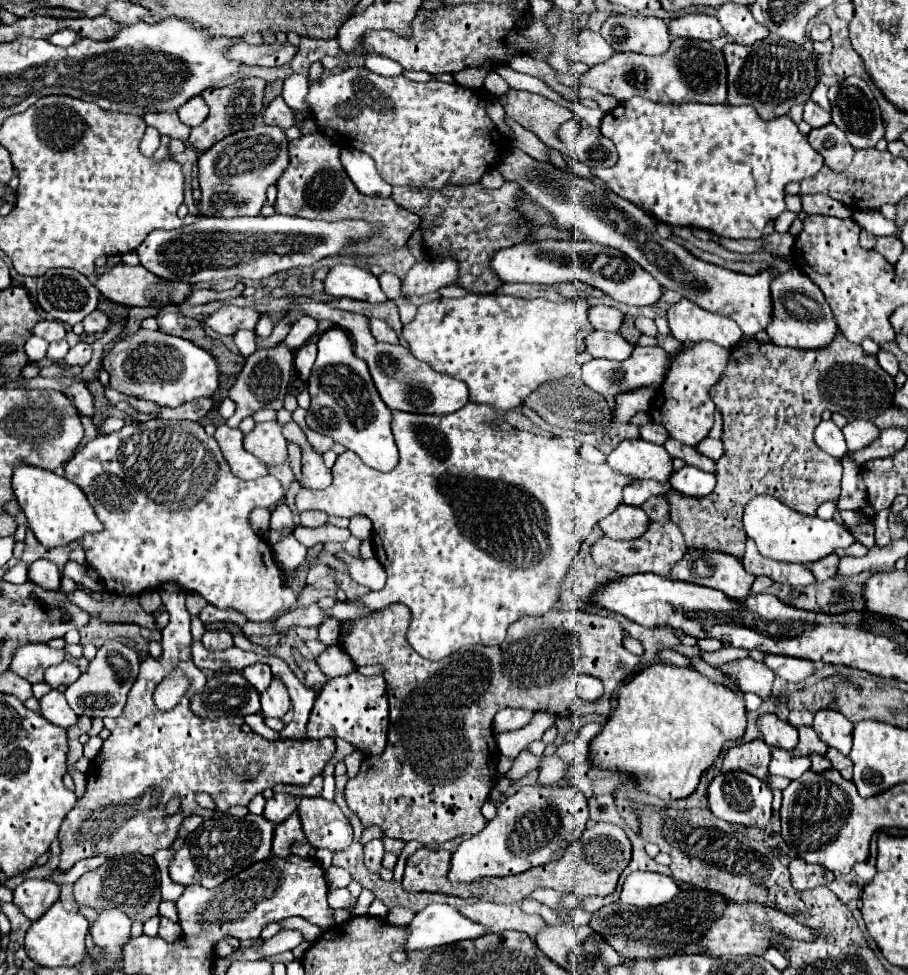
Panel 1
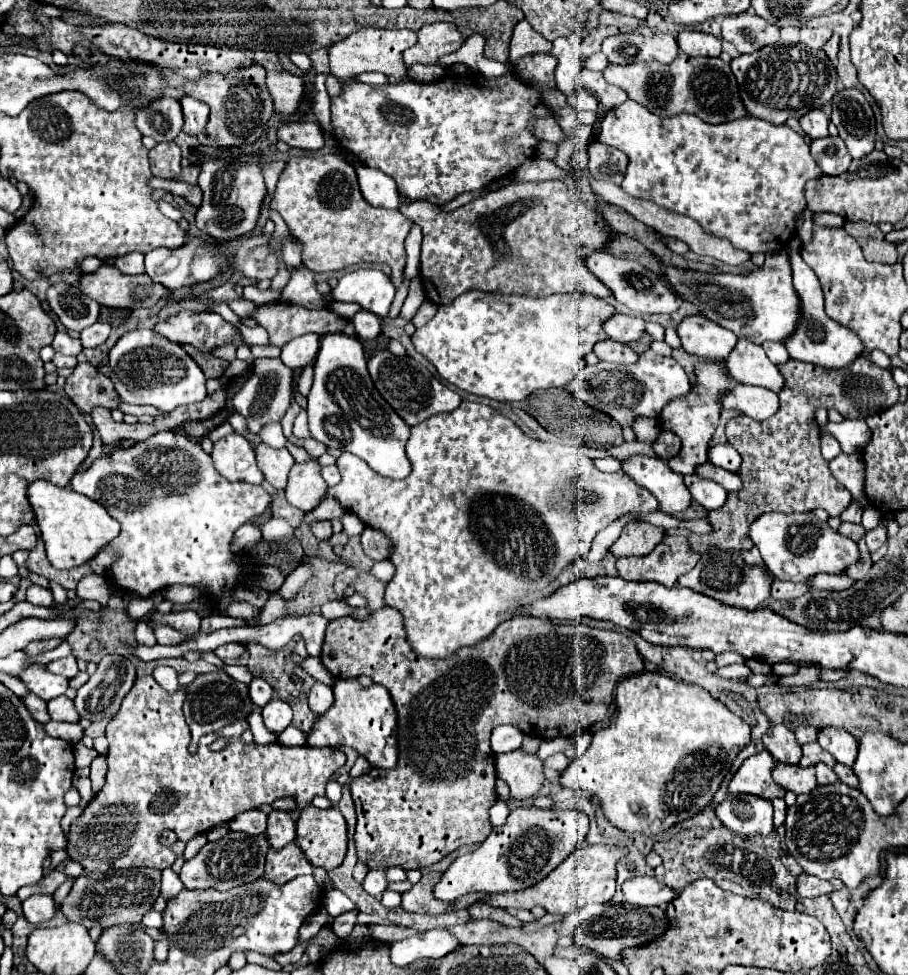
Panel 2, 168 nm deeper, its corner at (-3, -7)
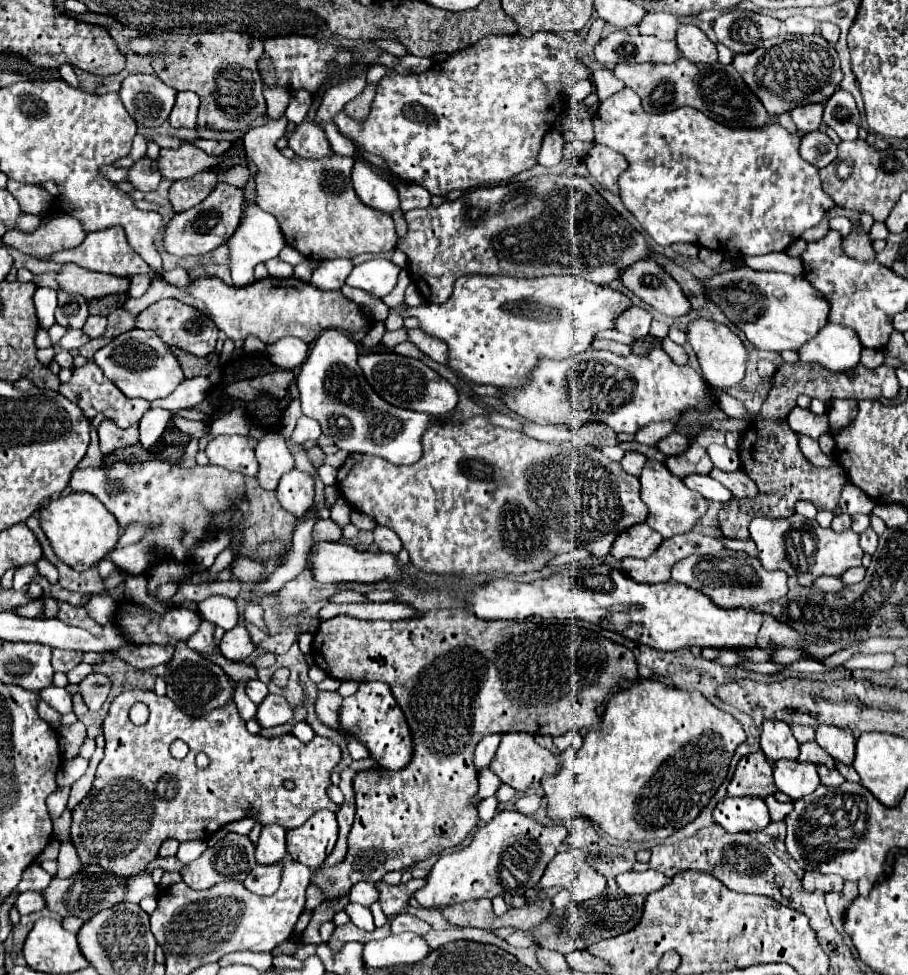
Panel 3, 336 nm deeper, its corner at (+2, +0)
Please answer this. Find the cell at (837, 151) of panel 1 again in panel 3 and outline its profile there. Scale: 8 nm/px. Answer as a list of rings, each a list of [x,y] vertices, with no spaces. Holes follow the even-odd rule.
[[[824,130],[810,132],[802,138],[800,156],[816,168],[828,166],[836,158],[836,144],[828,138]]]

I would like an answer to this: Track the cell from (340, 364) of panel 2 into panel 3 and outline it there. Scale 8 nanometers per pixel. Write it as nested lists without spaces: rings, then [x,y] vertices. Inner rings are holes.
[[[324,330],[298,376],[302,412],[318,420],[322,432],[346,452],[380,456],[392,464],[418,462],[422,456],[422,434],[430,426],[432,416],[384,402],[370,388],[356,360],[358,348],[346,334],[340,330]]]

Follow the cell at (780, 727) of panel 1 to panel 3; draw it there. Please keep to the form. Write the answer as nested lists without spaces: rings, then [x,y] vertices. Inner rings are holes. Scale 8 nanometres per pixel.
[[[780,720],[762,722],[760,748],[770,762],[798,758],[798,742],[792,738],[790,726]]]

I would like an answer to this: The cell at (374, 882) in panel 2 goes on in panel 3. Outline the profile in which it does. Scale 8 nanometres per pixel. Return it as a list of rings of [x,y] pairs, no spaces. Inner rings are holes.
[[[358,882],[358,886],[352,886],[350,894],[348,894],[350,902],[358,902],[362,906],[372,906],[378,898],[378,890],[376,884],[370,882]]]

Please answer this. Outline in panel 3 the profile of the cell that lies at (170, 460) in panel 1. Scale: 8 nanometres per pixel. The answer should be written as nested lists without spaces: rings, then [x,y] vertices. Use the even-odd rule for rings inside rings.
[[[162,460],[126,464],[116,462],[110,468],[84,468],[74,470],[70,478],[72,492],[88,492],[98,498],[118,520],[124,530],[130,522],[148,522],[146,536],[126,548],[116,548],[110,554],[110,560],[138,576],[144,574],[150,566],[148,548],[156,548],[162,554],[186,562],[194,546],[206,538],[206,528],[214,512],[224,512],[230,508],[232,494],[244,494],[244,476],[228,472],[218,466],[196,466],[192,472],[184,472],[180,464],[170,464]]]

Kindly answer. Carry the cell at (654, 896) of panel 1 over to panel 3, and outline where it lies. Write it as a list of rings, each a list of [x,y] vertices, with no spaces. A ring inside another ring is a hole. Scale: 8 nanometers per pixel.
[[[658,870],[624,872],[624,874],[616,876],[616,883],[618,893],[648,896],[666,886],[666,876]]]

